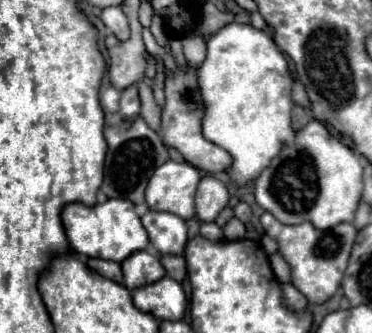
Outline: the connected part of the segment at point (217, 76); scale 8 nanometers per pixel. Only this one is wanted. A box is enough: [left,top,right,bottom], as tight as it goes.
[199,22,295,184]

